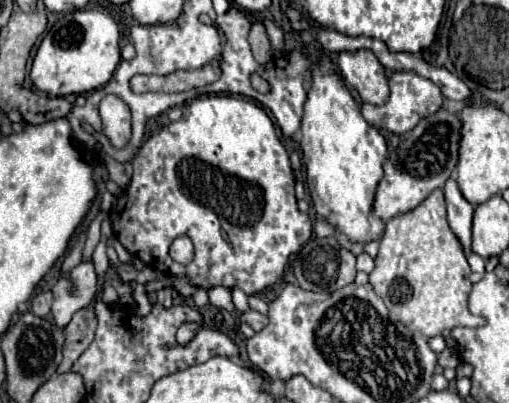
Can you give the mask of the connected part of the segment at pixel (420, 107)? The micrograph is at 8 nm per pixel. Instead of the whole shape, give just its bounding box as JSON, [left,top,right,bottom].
[362,72,444,134]

